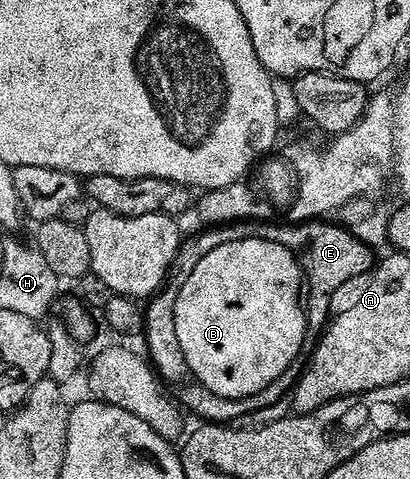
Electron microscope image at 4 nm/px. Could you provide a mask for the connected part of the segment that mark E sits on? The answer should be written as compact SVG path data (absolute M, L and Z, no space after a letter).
M240 221L238 223L224 223L211 225L200 235L191 235L180 242L177 253L167 270L167 278L163 280L163 286L150 296L143 313L142 338L147 338L146 358L151 367L157 372L158 378L164 384L172 383L179 394L178 402L184 408L188 407L199 421L209 423L230 424L239 421L242 415L255 411L267 403L267 395L260 393L241 397L240 399L226 399L201 385L195 379L195 374L189 369L185 361L185 353L181 353L181 345L177 342L177 329L173 329L173 305L177 301L177 293L181 293L181 285L193 273L197 261L217 249L217 245L225 245L225 241L237 241L238 239L264 239L265 241L277 241L288 247L299 261L299 270L302 271L306 290L311 290L311 295L317 302L326 304L331 295L345 285L353 277L371 270L377 262L377 255L373 247L364 243L351 229L331 221L295 221L287 223L271 223L272 221Z

